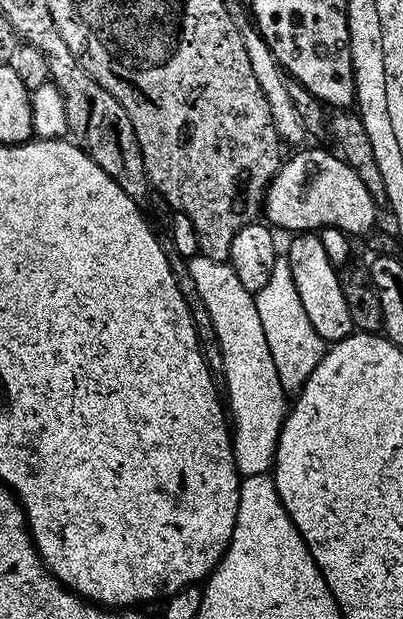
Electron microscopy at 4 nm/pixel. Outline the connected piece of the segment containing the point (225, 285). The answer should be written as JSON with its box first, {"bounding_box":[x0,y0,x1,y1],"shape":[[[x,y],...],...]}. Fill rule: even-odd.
{"bounding_box":[188,253,287,478],"shape":[[[198,253],[197,257],[188,259],[188,263],[195,287],[211,314],[211,323],[222,346],[223,372],[226,373],[224,393],[231,415],[235,468],[242,478],[269,474],[279,432],[285,423],[287,391],[283,384],[279,384],[279,372],[275,372],[275,360],[271,360],[271,348],[267,348],[267,336],[263,336],[256,297],[243,288],[228,262],[211,260]]]}

